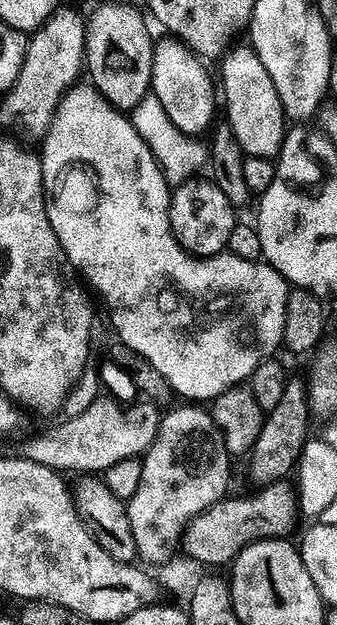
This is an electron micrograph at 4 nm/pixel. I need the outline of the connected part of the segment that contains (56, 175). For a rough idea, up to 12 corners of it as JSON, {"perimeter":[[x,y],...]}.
{"perimeter":[[91,84],[39,147],[50,228],[184,400],[281,349],[290,282],[197,258]]}

